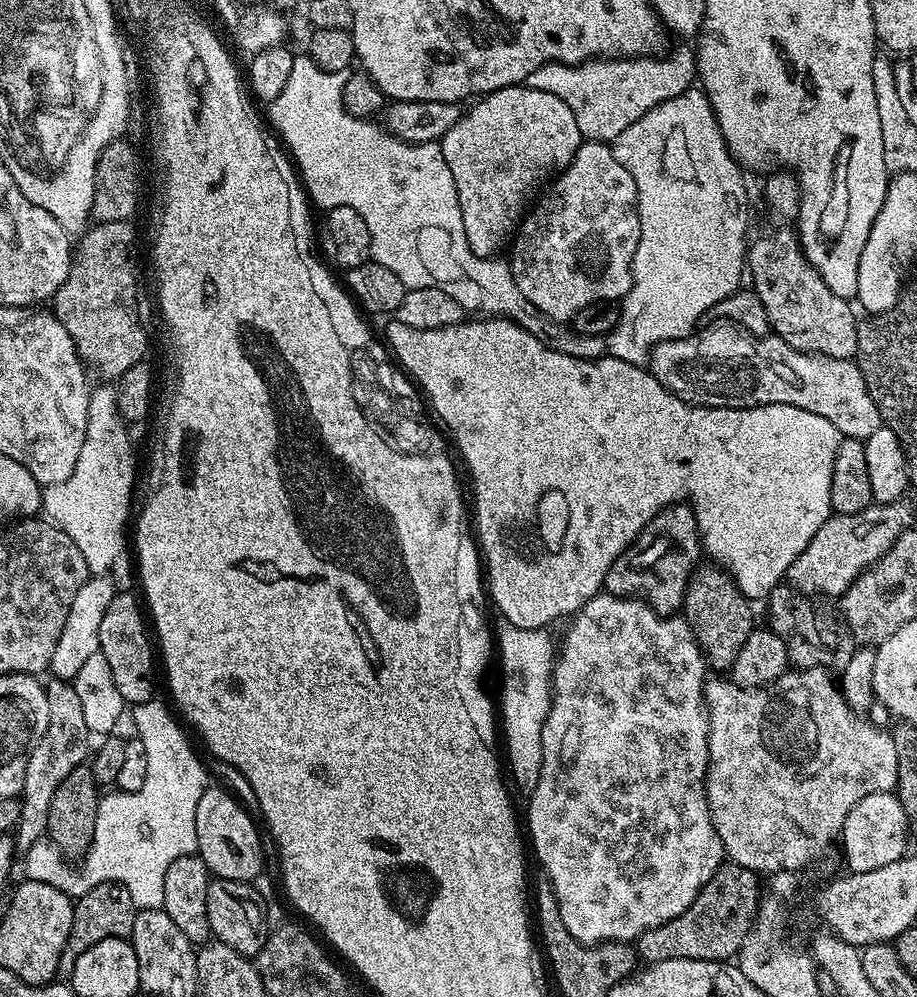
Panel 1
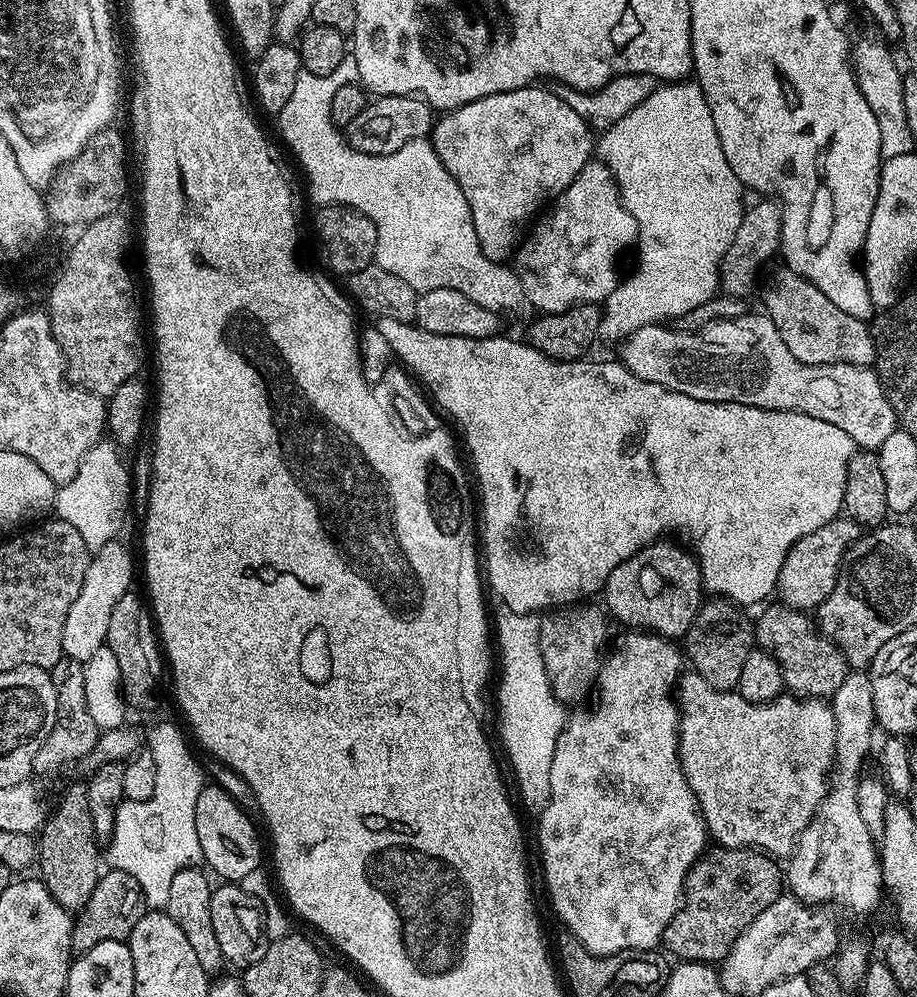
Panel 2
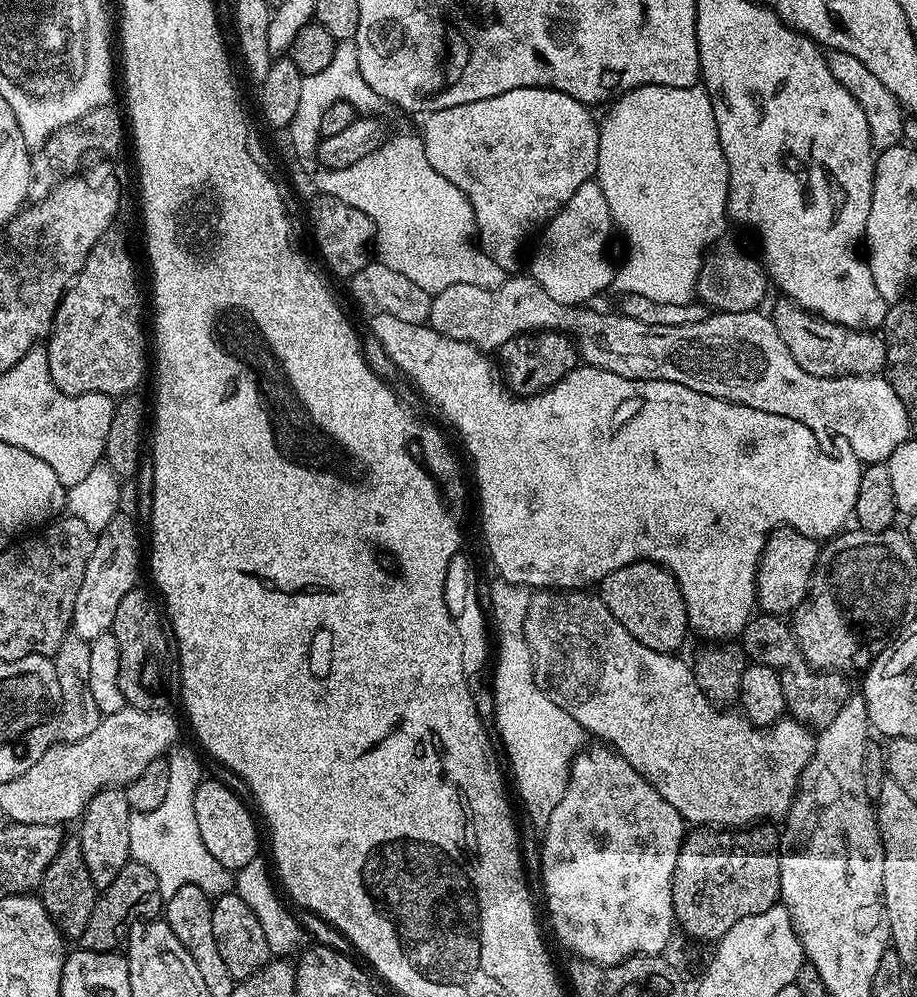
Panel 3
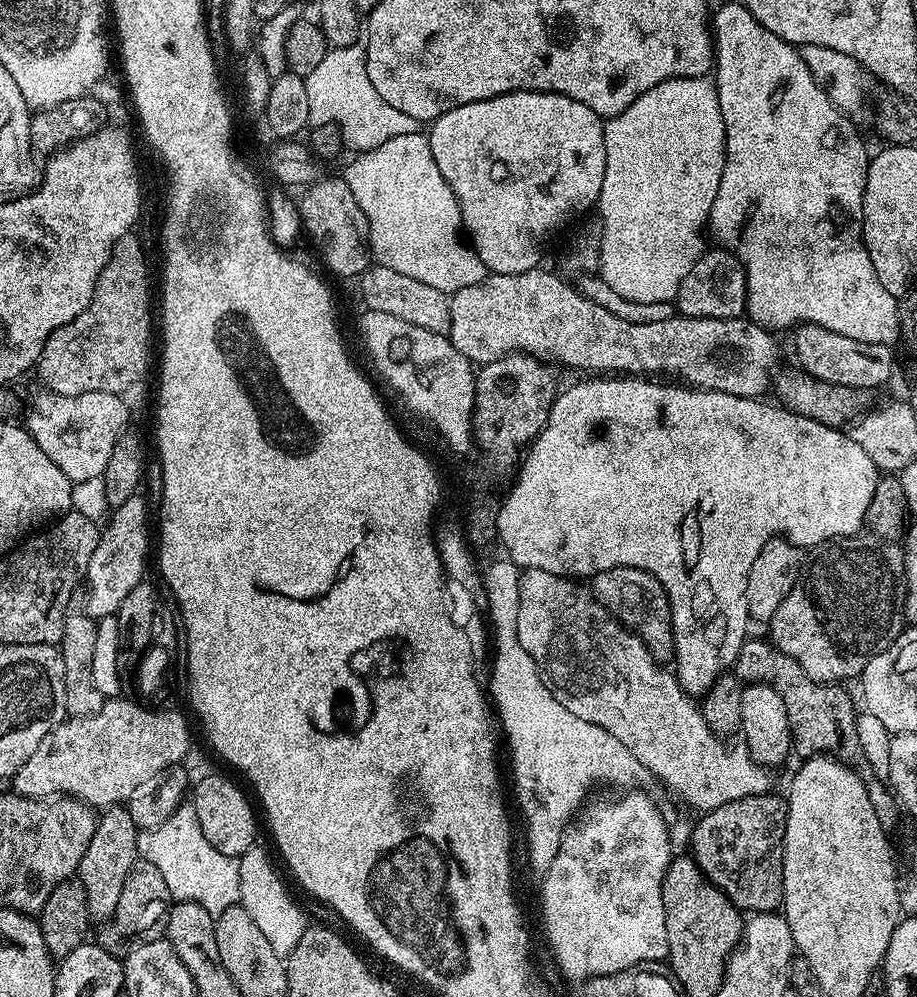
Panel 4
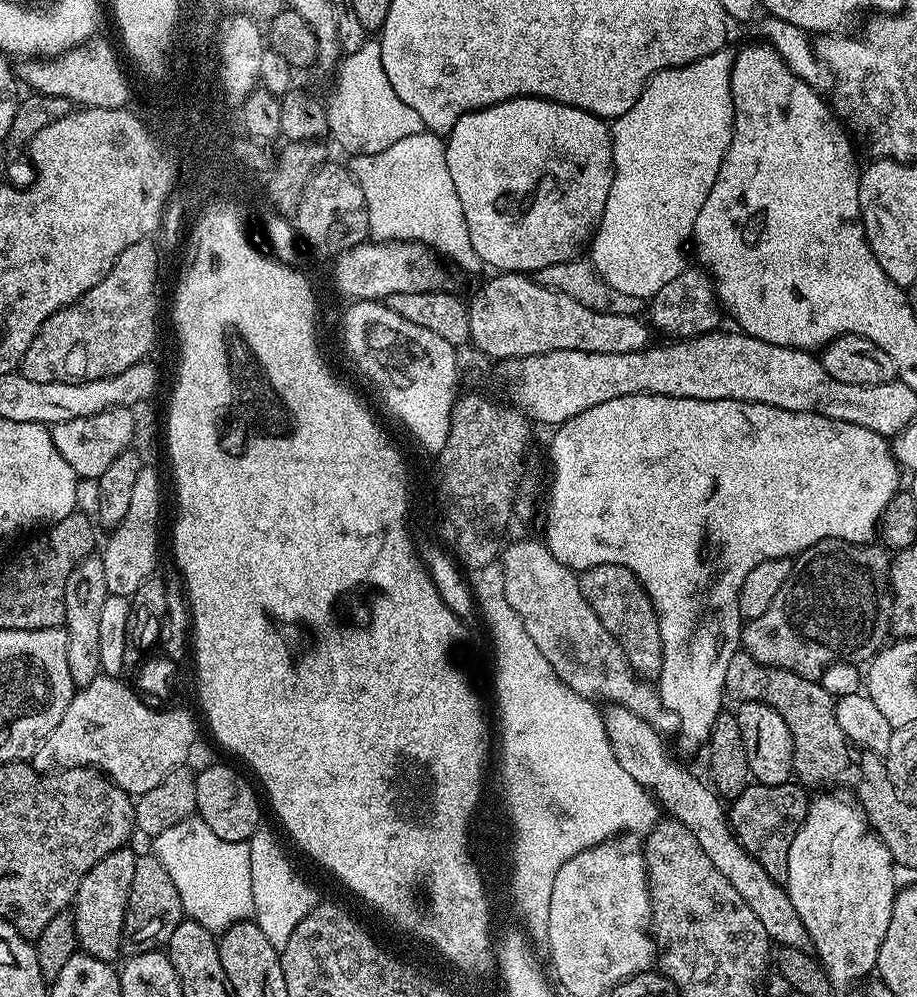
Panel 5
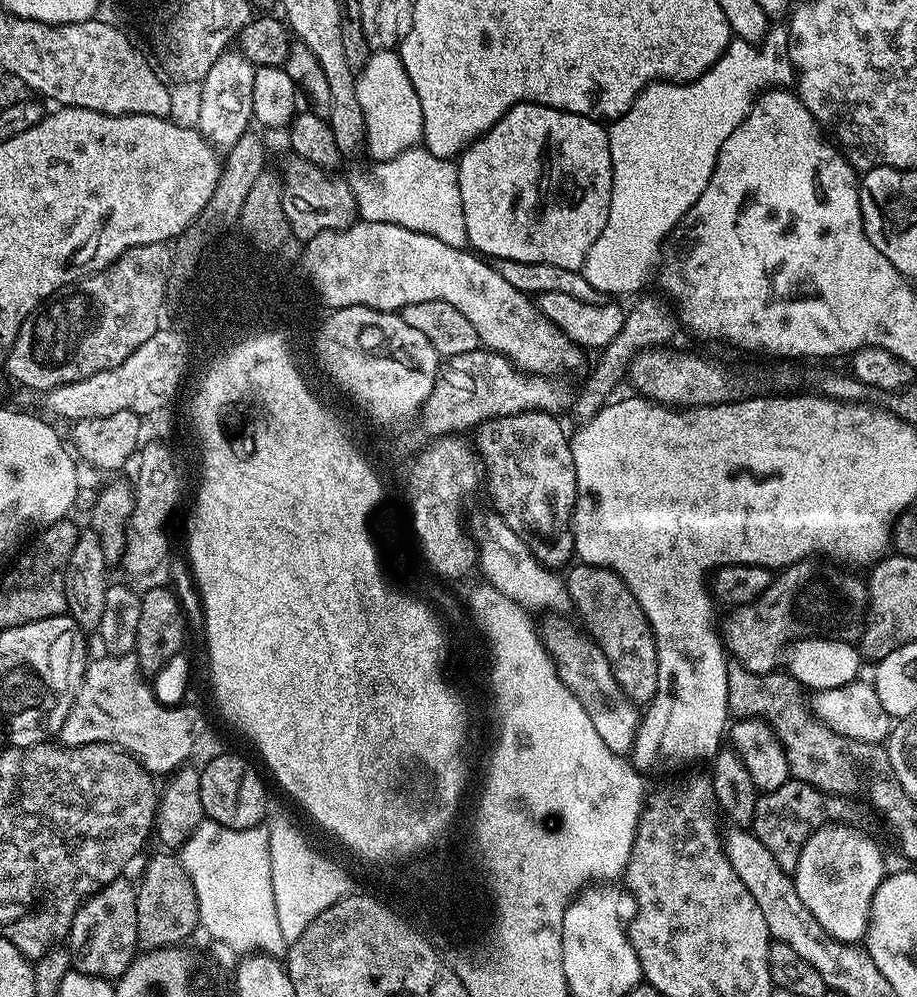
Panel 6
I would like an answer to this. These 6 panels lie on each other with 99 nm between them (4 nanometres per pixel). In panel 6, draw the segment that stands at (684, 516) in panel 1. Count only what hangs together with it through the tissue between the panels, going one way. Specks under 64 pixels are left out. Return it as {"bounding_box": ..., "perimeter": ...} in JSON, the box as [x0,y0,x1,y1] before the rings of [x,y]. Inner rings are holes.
{"bounding_box":[567,562,658,705],"perimeter":[[[576,562],[567,572],[568,596],[572,599],[572,608],[580,611],[580,616],[588,627],[587,635],[604,652],[618,686],[622,686],[624,693],[636,701],[637,705],[647,705],[649,700],[656,697],[658,690],[658,650],[656,635],[652,633],[642,606],[638,606],[638,598],[634,598],[617,572],[603,568],[601,564]]]}

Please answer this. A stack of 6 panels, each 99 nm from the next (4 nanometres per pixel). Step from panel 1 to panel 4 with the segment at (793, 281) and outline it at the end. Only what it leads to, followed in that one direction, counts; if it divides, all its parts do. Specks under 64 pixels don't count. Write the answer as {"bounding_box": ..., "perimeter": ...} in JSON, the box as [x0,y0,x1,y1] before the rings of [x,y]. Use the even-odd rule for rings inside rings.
{"bounding_box":[792,324,896,390],"perimeter":[[[801,324],[795,329],[792,344],[796,347],[796,360],[801,369],[809,376],[822,382],[830,382],[834,386],[850,386],[851,388],[866,388],[877,390],[892,376],[896,368],[896,360],[892,357],[893,349],[887,344],[874,342],[858,342],[858,338],[846,338],[846,334],[838,334],[834,330],[826,330],[817,324]]]}

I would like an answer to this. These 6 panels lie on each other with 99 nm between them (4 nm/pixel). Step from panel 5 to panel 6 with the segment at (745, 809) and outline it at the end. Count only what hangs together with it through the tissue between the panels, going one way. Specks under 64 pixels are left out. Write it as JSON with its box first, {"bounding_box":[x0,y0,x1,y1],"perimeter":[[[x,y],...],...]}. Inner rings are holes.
{"bounding_box":[750,778,849,873],"perimeter":[[[789,778],[778,790],[757,795],[754,818],[750,825],[753,836],[774,854],[774,862],[782,866],[786,873],[795,873],[802,846],[810,838],[810,834],[830,818],[840,818],[848,808],[849,801],[842,796],[829,796],[827,792],[819,792],[814,786],[803,784],[800,780]]]}

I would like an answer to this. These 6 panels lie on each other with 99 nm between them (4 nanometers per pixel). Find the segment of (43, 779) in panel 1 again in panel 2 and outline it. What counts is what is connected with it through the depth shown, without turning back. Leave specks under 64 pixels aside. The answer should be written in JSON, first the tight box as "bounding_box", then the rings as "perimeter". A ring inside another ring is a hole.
{"bounding_box":[32,658,102,777],"perimeter":[[[62,658],[50,671],[56,695],[56,721],[32,763],[32,771],[37,777],[60,772],[67,764],[72,764],[83,756],[84,759],[91,757],[102,735],[102,729],[96,725],[94,718],[90,718],[90,710],[86,710],[86,678],[83,663]]]}

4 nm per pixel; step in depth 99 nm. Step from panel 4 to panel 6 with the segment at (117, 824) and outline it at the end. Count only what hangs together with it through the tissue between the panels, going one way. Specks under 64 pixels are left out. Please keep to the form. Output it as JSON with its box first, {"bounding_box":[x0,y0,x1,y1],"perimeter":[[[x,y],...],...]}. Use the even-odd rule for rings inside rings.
{"bounding_box":[66,878,138,980],"perimeter":[[[121,878],[102,886],[80,905],[68,931],[66,947],[72,959],[73,969],[103,980],[119,980],[138,955],[137,932],[138,910],[133,881],[131,884],[127,878]]]}

